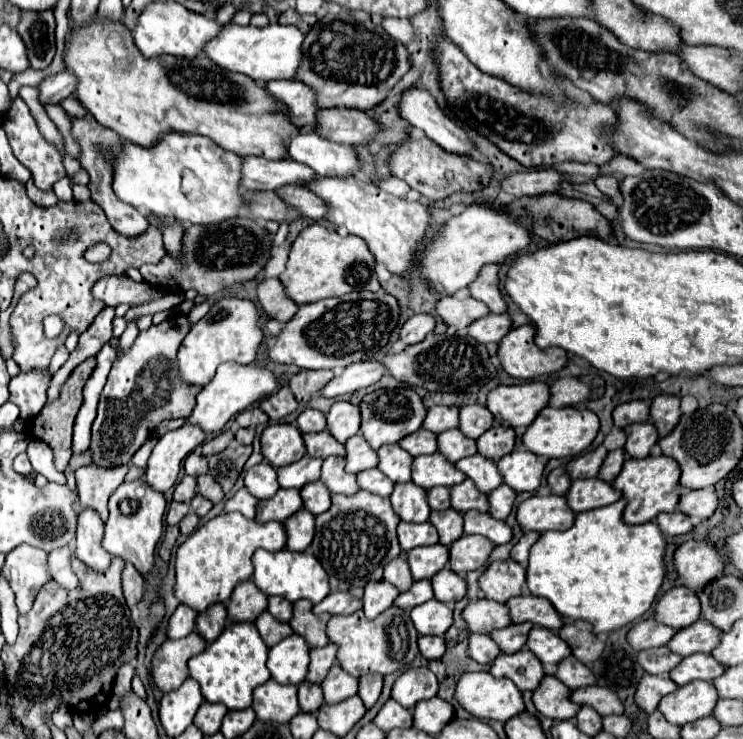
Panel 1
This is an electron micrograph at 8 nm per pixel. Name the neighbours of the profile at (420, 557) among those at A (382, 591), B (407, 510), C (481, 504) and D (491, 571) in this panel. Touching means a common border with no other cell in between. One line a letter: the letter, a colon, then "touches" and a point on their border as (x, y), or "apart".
A: apart
B: apart
C: apart
D: apart

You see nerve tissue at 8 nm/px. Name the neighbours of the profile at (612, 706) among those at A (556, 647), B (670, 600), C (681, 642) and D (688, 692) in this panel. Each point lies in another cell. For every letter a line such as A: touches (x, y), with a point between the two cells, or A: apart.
A: apart
B: apart
C: apart
D: apart

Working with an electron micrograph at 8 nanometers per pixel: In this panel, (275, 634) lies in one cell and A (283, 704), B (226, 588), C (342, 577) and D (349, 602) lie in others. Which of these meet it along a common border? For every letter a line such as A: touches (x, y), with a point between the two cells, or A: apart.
A: apart
B: apart
C: apart
D: apart

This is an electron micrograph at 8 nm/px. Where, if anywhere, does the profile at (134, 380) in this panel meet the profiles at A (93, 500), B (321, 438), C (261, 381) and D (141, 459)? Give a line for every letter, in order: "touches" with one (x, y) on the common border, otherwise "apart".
A: touches (110, 466)
B: apart
C: touches (195, 403)
D: touches (140, 446)

